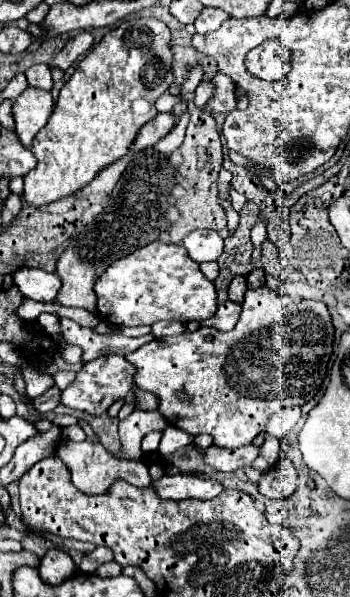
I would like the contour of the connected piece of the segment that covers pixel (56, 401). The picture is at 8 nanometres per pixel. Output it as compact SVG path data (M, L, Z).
M52 387L52 389L48 389L46 393L42 393L40 397L32 399L32 401L34 401L34 407L38 409L38 413L46 415L46 413L54 411L54 409L60 405L60 393L62 393L62 391L60 391L58 387Z

